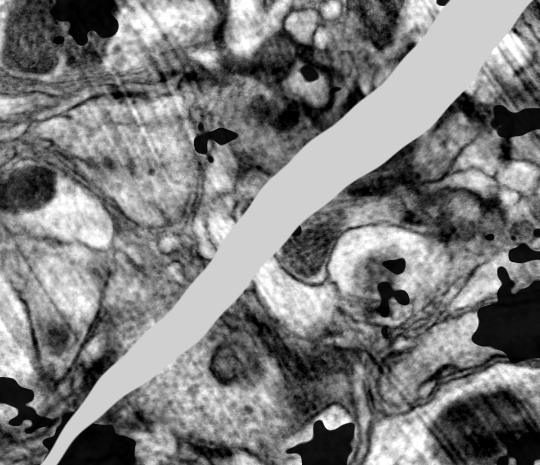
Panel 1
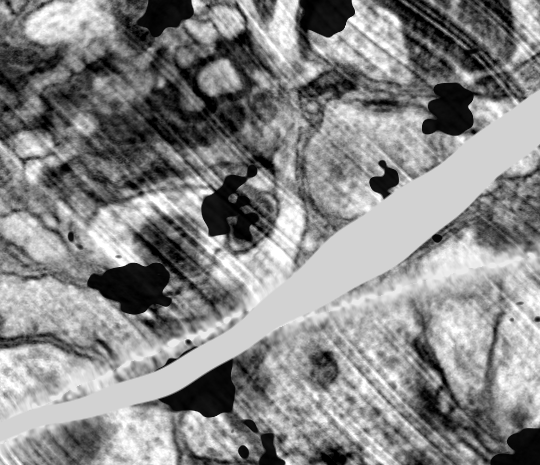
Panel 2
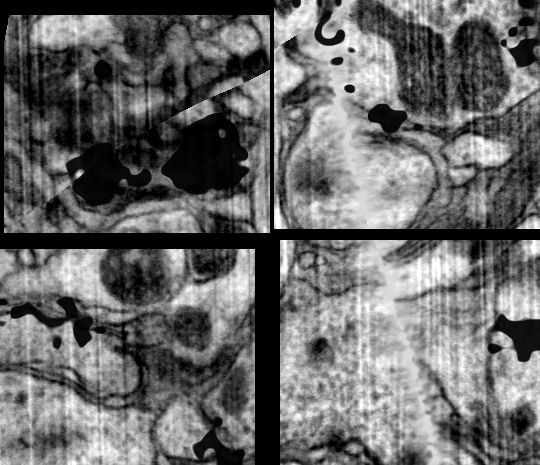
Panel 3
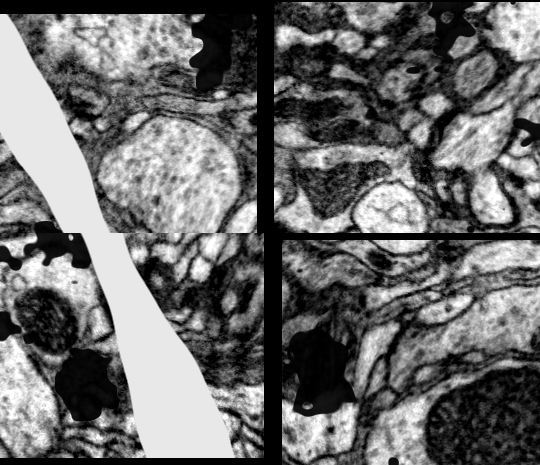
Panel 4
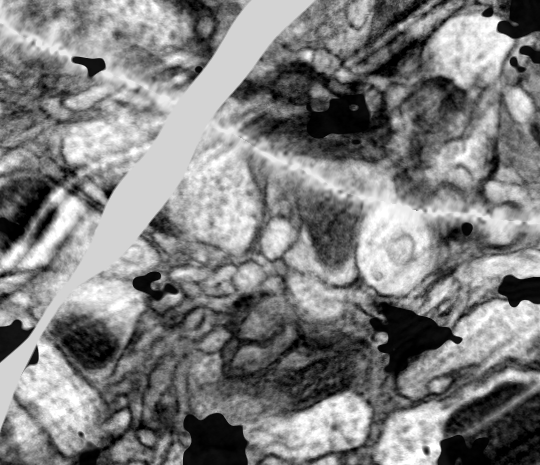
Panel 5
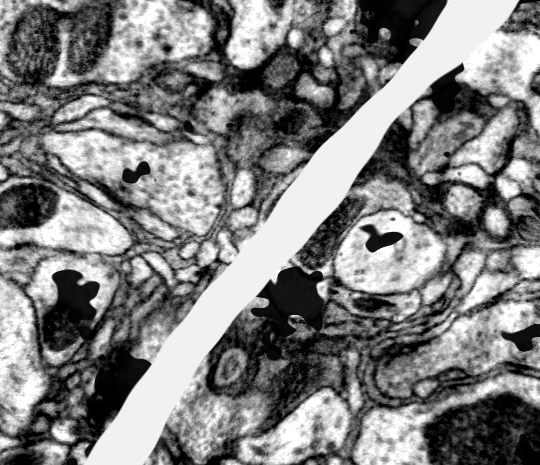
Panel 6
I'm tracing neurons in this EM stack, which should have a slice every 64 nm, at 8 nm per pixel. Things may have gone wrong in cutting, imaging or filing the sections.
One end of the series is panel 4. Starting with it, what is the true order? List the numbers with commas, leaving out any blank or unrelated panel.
4, 5, 6, 1, 2, 3

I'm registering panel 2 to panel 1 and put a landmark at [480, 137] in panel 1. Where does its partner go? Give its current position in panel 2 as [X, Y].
[74, 105]

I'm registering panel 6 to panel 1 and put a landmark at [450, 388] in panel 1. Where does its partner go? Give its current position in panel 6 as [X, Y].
[453, 394]

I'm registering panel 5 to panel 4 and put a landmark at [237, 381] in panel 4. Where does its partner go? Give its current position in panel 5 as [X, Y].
[238, 412]

